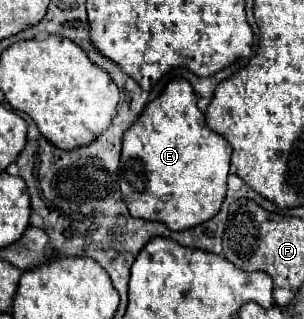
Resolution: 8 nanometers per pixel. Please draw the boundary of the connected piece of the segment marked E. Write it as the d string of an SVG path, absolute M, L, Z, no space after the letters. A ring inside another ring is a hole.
M177 77L143 109L123 137L119 165L123 201L133 217L163 221L173 231L191 229L217 215L227 191L229 157L231 145L207 127L193 87Z

